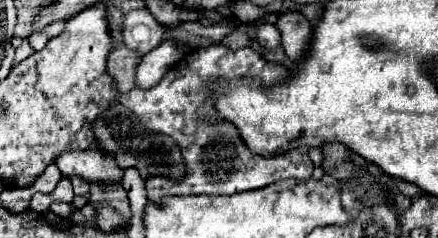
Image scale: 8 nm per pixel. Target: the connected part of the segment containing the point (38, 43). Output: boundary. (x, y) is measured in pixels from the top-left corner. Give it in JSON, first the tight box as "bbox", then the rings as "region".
{"bbox":[28,21,64,51],"region":[[[56,21],[56,23],[52,23],[50,27],[44,27],[44,29],[40,29],[38,33],[32,33],[32,35],[28,37],[30,47],[32,47],[34,51],[44,49],[44,45],[46,45],[52,37],[56,37],[62,29],[64,29],[64,21]]]}

